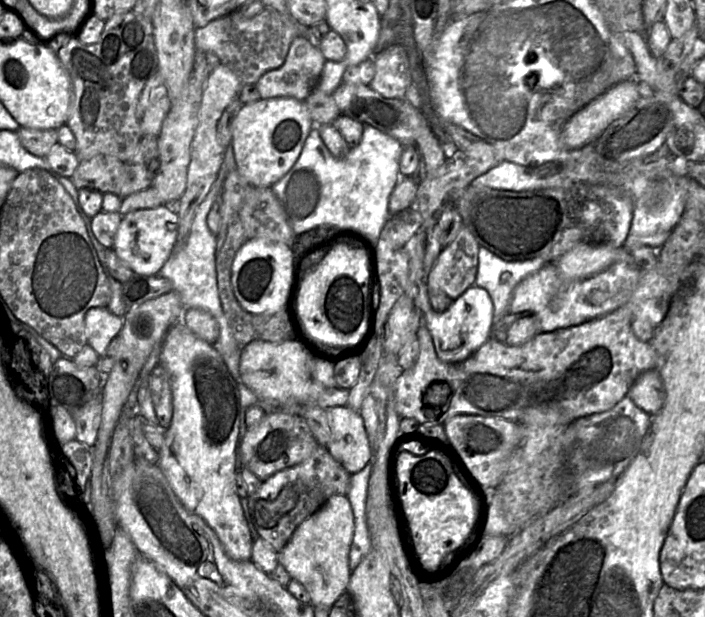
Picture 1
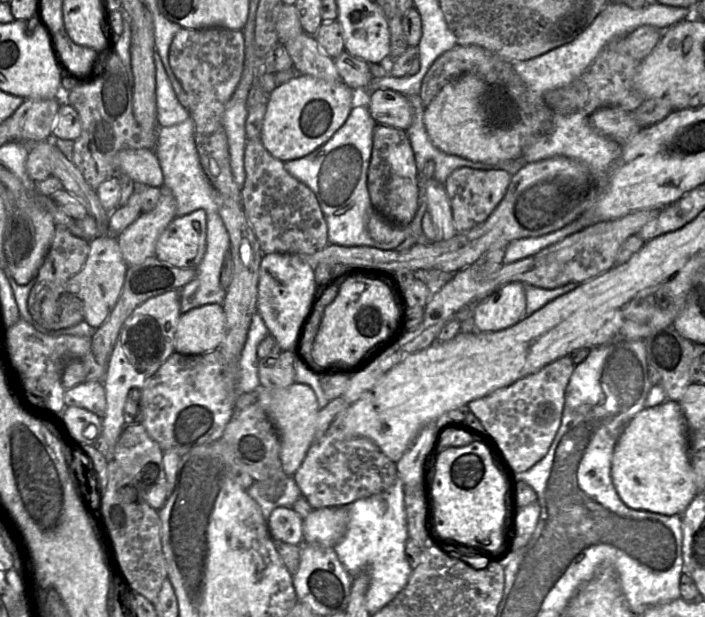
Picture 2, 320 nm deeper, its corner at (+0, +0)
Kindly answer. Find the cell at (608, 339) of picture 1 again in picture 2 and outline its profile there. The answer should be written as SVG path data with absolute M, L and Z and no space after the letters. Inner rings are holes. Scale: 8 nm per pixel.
M460 167L449 175L444 185L457 233L472 229L491 215L505 196L511 177L508 172L500 169L484 170L469 167Z

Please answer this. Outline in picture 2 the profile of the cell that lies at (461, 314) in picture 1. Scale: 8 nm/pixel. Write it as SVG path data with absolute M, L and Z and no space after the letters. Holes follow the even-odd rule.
M510 282L496 289L476 306L472 324L478 332L496 332L515 325L525 317L524 284Z

